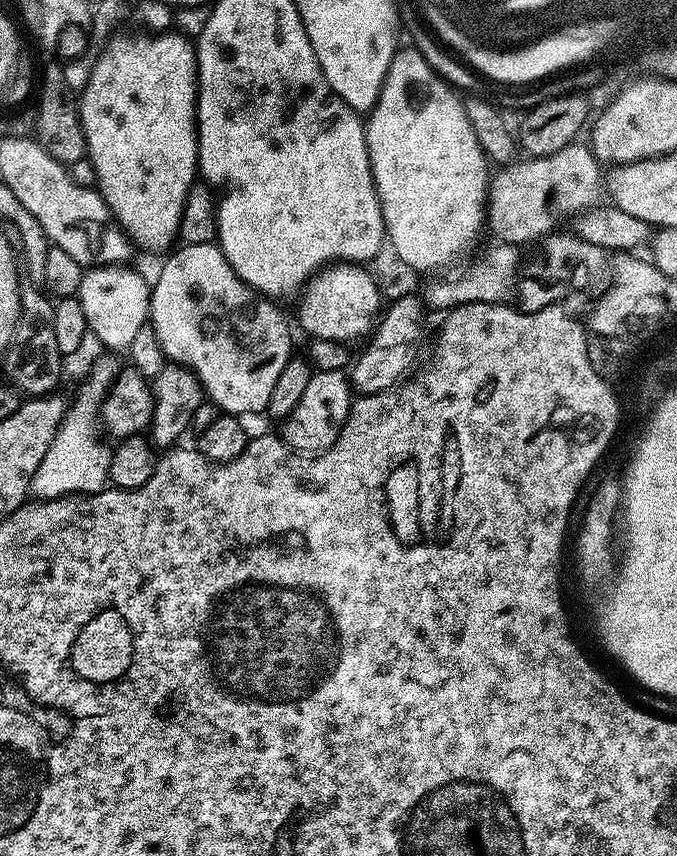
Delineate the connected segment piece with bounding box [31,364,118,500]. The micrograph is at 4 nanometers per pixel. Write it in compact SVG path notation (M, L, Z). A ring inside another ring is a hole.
M104 364L101 368L96 368L89 378L88 384L80 388L80 393L76 396L76 401L67 405L64 413L64 420L60 424L60 429L54 434L54 442L50 442L50 450L46 450L46 458L42 458L42 466L32 479L31 495L37 500L57 500L59 496L79 496L81 494L91 494L103 492L109 487L110 481L108 471L110 470L110 460L112 458L112 448L104 445L100 441L102 436L101 409L106 397L106 393L113 380L118 375L118 368L112 364Z

